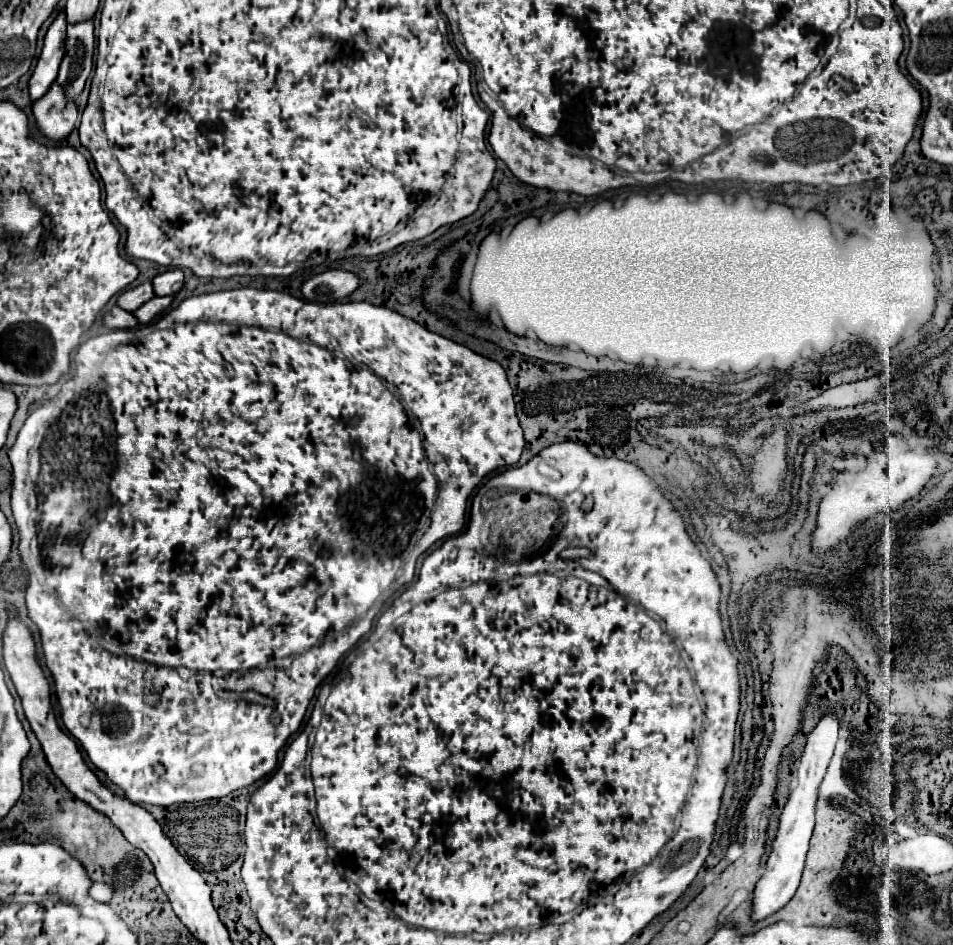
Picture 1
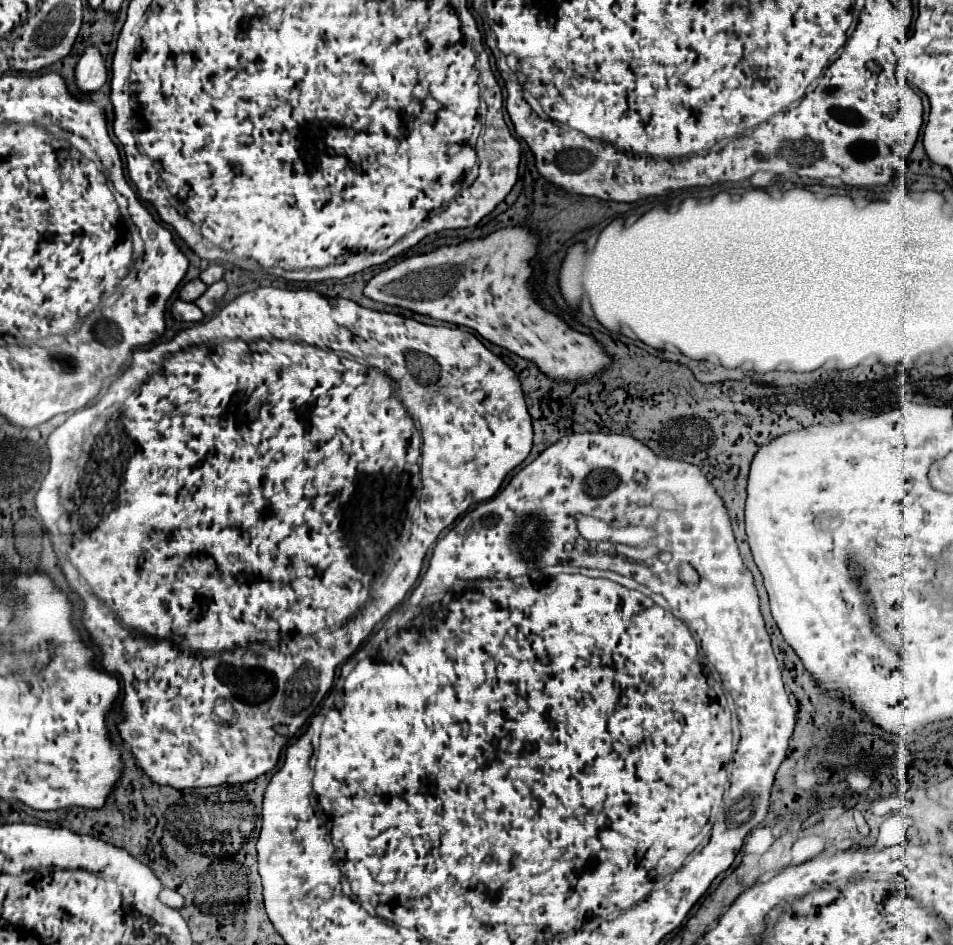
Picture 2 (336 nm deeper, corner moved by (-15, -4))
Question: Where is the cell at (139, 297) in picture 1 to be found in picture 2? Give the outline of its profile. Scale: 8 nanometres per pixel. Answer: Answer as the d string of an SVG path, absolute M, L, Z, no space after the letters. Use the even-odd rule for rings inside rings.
M192 280L192 282L184 284L184 288L180 290L180 298L194 302L194 300L198 300L206 290L208 290L208 284L204 284L202 280Z

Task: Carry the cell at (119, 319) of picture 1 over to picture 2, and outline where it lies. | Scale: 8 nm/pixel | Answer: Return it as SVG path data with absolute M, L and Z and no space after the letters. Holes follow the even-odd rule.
M176 300L172 306L172 316L176 320L186 320L186 322L200 322L204 318L204 312L194 304L194 302L184 302Z

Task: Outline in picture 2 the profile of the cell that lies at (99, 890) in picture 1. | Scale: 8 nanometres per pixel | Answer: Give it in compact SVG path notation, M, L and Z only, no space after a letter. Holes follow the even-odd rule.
M164 888L160 892L160 900L172 908L184 908L184 898L176 892L176 890L170 890L170 888Z

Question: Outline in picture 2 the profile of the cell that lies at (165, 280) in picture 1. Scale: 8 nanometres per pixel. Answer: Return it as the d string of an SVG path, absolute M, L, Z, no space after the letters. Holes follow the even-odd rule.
M214 264L214 266L210 266L208 270L204 270L200 274L200 280L208 282L208 284L214 284L214 282L218 282L224 276L224 272L226 272L226 268L222 264Z

